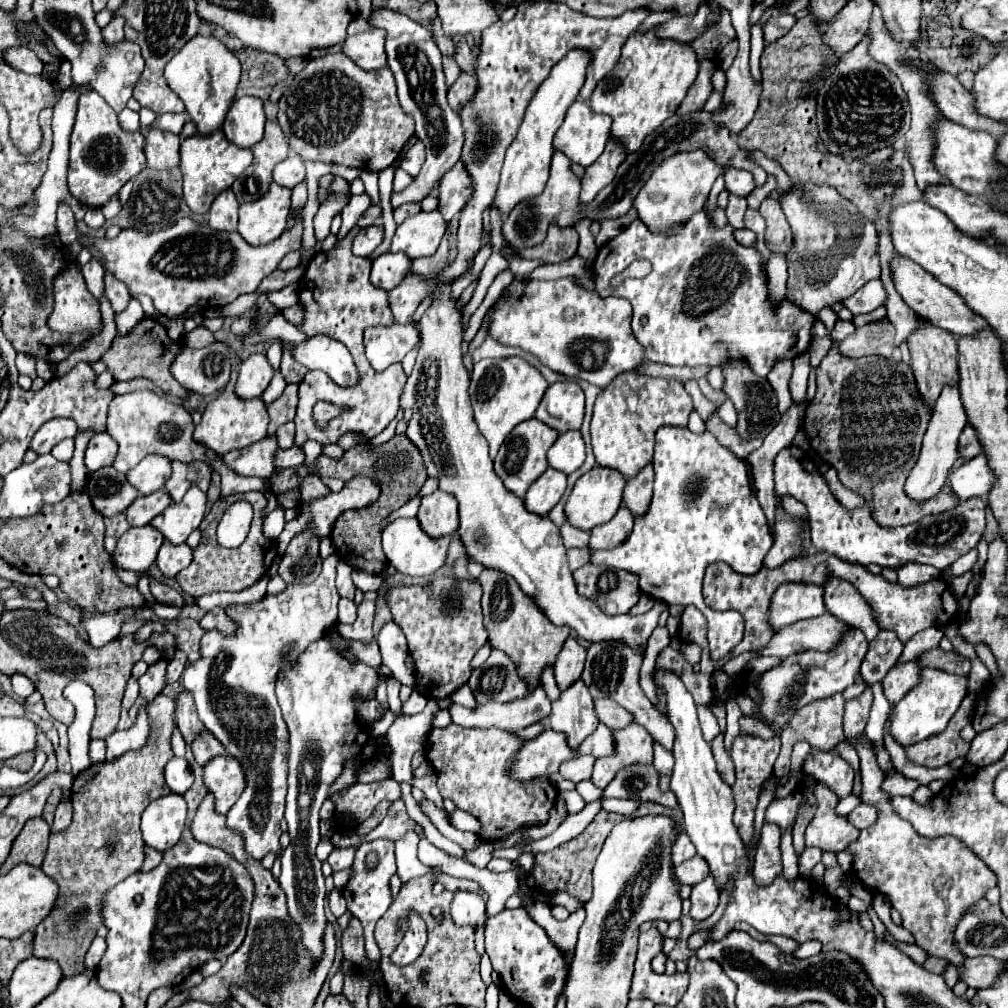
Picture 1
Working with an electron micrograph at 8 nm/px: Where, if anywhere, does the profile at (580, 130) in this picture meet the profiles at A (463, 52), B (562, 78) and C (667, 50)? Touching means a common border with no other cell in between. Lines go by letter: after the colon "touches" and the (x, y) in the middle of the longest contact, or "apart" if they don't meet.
A: apart
B: touches (559, 126)
C: touches (603, 114)

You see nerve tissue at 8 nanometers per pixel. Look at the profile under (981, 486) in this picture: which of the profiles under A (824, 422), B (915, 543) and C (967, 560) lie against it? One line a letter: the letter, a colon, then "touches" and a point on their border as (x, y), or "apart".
A: touches (953, 492)
B: touches (974, 496)
C: apart

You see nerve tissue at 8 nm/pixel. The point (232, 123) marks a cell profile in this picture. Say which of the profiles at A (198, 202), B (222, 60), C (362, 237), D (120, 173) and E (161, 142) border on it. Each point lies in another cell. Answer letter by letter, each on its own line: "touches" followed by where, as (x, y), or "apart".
A: touches (231, 142)
B: touches (226, 113)
C: apart
D: apart
E: apart

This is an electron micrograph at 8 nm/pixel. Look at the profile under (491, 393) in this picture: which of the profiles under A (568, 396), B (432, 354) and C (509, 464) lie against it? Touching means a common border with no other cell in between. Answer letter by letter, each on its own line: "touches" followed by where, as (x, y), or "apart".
A: touches (540, 401)
B: touches (475, 420)
C: touches (510, 433)

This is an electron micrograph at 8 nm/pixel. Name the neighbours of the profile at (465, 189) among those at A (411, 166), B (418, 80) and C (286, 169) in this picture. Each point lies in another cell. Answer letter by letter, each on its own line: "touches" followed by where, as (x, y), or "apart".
A: apart
B: touches (447, 170)
C: apart

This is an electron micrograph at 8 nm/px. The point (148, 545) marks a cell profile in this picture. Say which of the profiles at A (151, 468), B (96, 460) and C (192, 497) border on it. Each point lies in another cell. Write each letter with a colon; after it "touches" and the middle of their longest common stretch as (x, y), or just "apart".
A: apart
B: apart
C: touches (158, 530)

